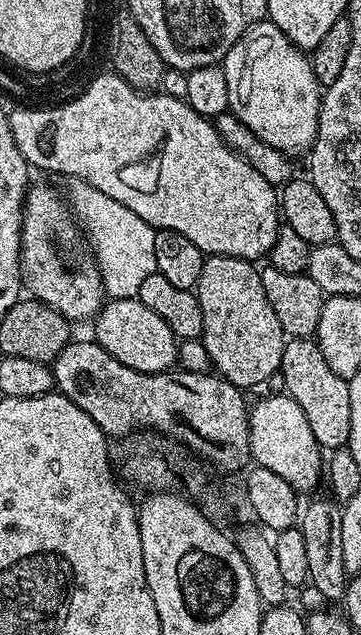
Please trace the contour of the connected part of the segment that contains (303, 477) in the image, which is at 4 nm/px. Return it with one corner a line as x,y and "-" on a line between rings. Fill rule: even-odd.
279,391
271,397
262,397
251,404
248,409
250,415
250,456
253,464
259,469
276,471
280,479
284,479
299,495
306,495
317,487
318,481
324,477
324,453
320,448
316,435
312,435
312,427
308,427
308,418
300,408
300,403
292,399
285,392

